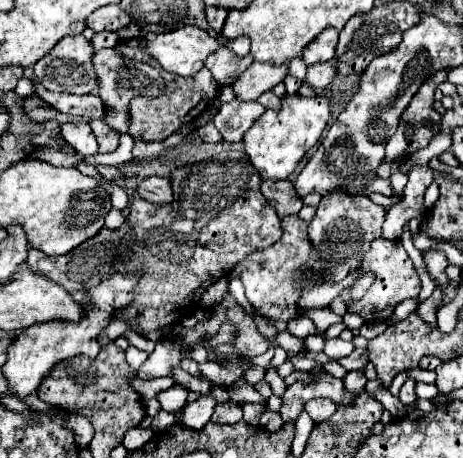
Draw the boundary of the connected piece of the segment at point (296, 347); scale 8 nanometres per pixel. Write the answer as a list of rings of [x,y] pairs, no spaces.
[[[278,332],[276,344],[282,346],[288,354],[298,355],[306,351],[304,342],[300,338],[294,338],[290,332]]]

